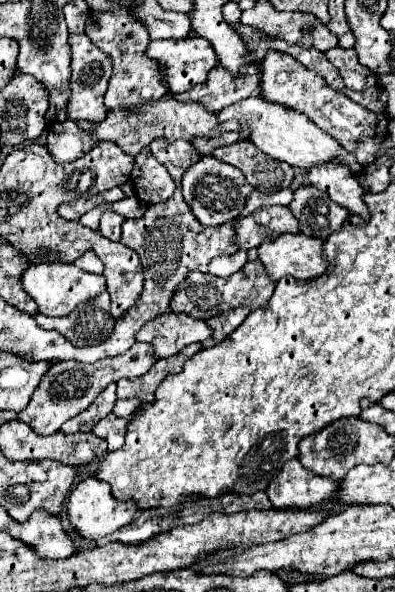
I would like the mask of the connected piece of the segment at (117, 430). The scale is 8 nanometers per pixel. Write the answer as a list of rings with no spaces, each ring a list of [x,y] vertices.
[[[107,415],[101,423],[93,427],[93,433],[97,437],[103,437],[109,445],[109,451],[119,449],[125,443],[125,433],[127,433],[127,421],[119,419],[117,415]]]

